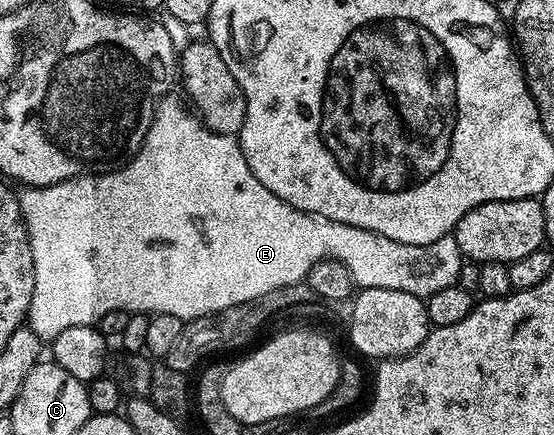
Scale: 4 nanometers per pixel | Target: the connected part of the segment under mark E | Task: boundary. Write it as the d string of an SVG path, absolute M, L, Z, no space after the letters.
M166 94L166 96L159 101L157 109L153 111L153 121L151 126L147 130L145 140L141 144L141 149L136 152L134 156L128 157L127 163L116 168L113 172L103 172L100 176L76 176L70 180L64 180L58 184L52 184L46 188L31 188L26 187L25 193L20 193L19 201L21 203L21 219L23 221L23 227L26 237L29 242L29 249L31 250L31 262L33 263L33 293L31 294L31 302L29 303L29 315L27 317L27 327L29 327L35 335L41 337L42 341L52 342L56 336L63 334L63 330L67 330L71 326L87 326L88 324L96 325L103 318L103 314L111 314L111 310L123 310L130 314L156 314L162 316L163 314L171 314L175 318L179 318L182 322L188 322L190 320L197 320L201 316L210 316L213 312L222 312L227 310L231 306L239 306L243 302L251 302L255 298L259 298L263 294L271 294L271 290L279 290L280 288L286 288L292 284L300 284L308 277L311 266L315 266L319 262L324 260L334 260L335 262L343 262L347 266L347 270L351 270L351 278L354 285L358 289L363 288L382 288L383 290L403 290L407 294L415 294L416 296L427 298L431 294L435 294L435 290L447 290L447 286L456 284L459 278L459 270L463 263L463 257L459 246L457 245L457 239L451 234L439 238L435 242L431 242L427 246L411 246L410 244L404 244L403 242L395 242L391 238L383 238L379 234L375 234L371 230L359 230L359 226L347 226L343 222L335 222L334 220L328 220L322 216L312 216L309 212L300 212L295 206L291 206L287 202L283 202L281 198L275 194L271 194L271 190L267 190L267 186L263 186L255 174L251 174L251 168L247 166L247 158L243 158L243 150L240 143L233 136L221 136L219 133L211 131L209 128L202 124L202 121L198 119L196 115L188 107L184 108L179 101L173 97L173 94Z

